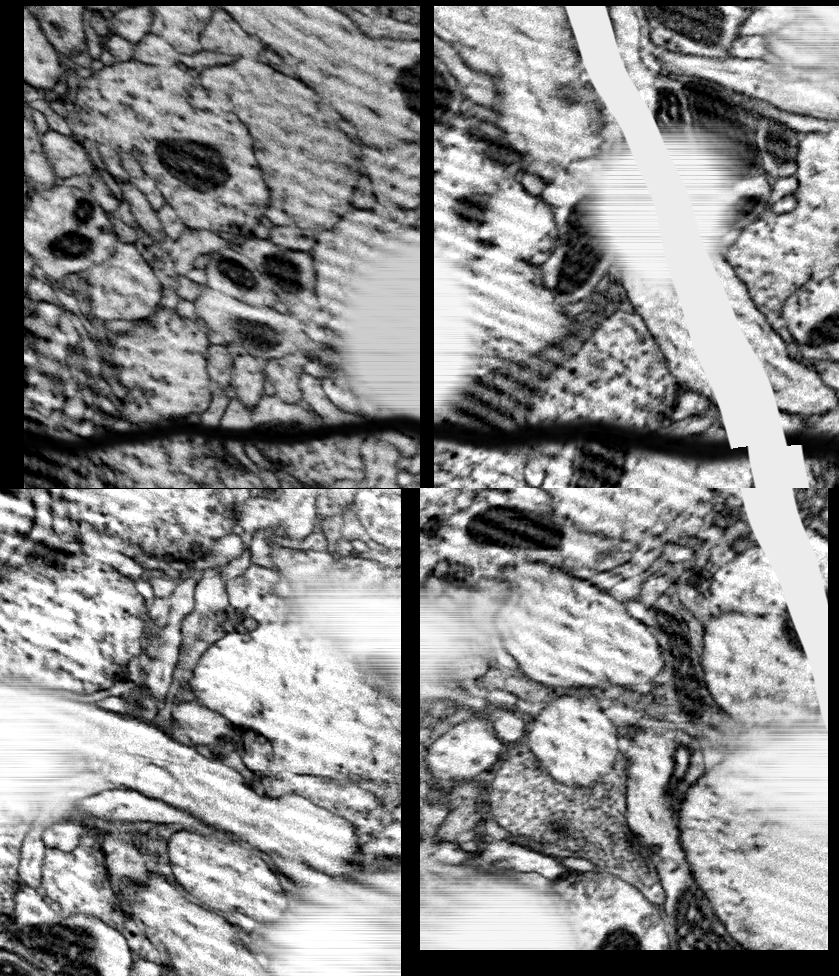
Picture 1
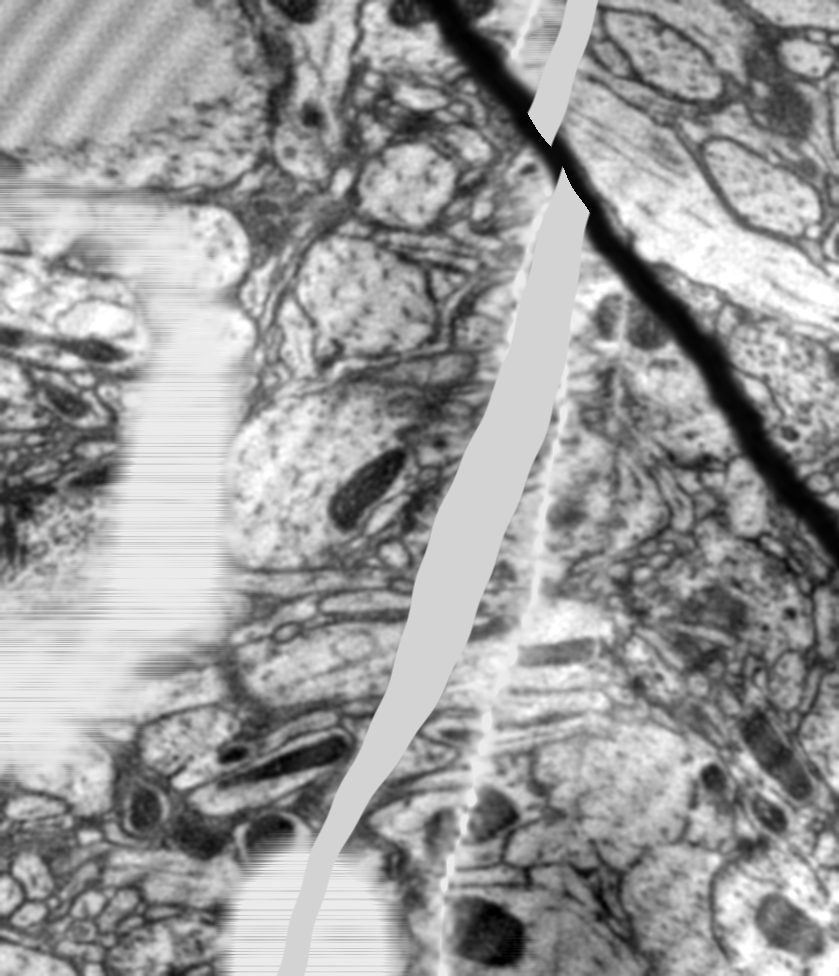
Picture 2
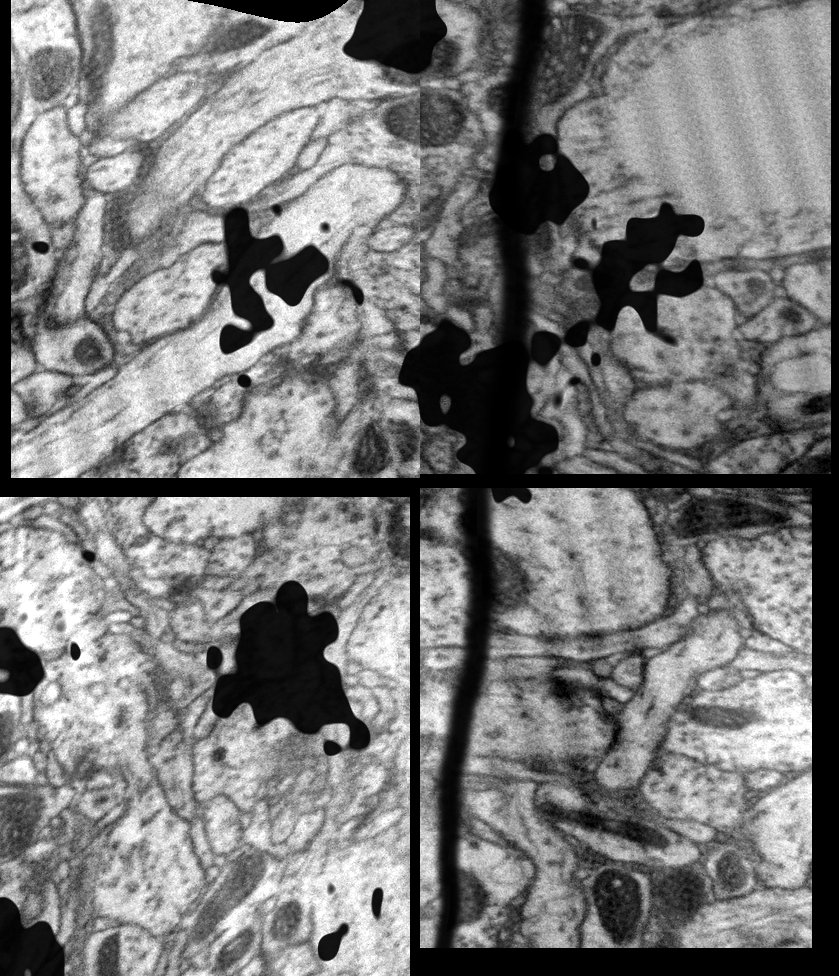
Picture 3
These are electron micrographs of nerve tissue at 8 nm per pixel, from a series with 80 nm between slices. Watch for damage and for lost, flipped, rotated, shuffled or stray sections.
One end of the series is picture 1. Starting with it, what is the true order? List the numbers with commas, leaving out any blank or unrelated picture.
1, 3, 2

